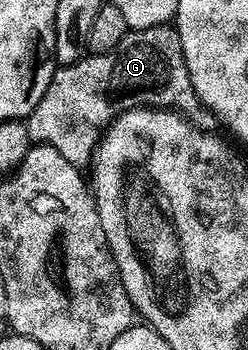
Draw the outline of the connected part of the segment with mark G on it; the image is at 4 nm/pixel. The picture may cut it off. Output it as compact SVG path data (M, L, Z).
M169 24L130 30L111 52L89 54L69 66L57 66L51 76L51 84L47 84L47 92L43 92L43 100L39 100L39 104L35 104L35 108L29 113L29 136L34 143L55 148L55 152L59 152L59 156L63 156L63 160L67 160L72 166L85 168L90 165L103 131L120 114L146 108L172 110L199 130L213 132L219 126L215 115L201 105L187 72L187 60L183 56L181 41L176 29Z

